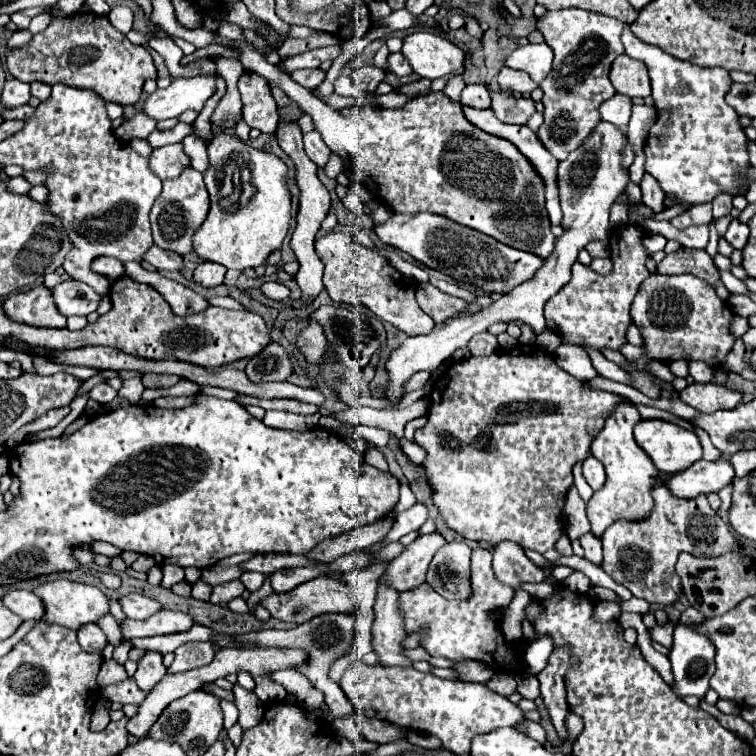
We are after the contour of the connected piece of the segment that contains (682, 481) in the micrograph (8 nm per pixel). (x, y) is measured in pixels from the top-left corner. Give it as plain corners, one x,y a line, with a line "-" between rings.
698,460
694,468
678,472
678,476
670,476
666,486
674,496
692,500
700,494
720,492
726,484
732,482
732,478
734,478
734,468
730,468
728,460
718,460
718,462

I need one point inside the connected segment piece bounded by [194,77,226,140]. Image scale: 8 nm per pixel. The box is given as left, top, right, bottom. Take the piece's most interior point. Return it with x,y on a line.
202,125

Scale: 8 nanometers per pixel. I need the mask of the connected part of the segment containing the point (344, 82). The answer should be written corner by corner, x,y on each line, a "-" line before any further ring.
340,74
338,80
334,82
334,92
340,94
340,96
348,96
348,98
362,98
362,90
352,82
350,76
346,74

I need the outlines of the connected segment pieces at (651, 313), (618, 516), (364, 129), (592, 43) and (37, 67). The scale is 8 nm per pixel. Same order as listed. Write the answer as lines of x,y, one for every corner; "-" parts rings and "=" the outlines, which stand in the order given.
650,274
642,282
634,298
632,320
640,328
644,352
638,360
632,360
630,366
624,370
630,374
628,386
640,390
648,398
660,398
660,386
654,382
656,376
648,370
648,362
674,362
678,358
694,358
694,354
702,354
706,362
716,366
724,360
724,356
732,350
734,344
734,338
728,332
732,320
730,308
716,296
714,288
708,282
692,274
=
632,402
618,404
614,412
606,418
606,426
596,436
592,444
592,456
598,458
606,468
606,484
602,490
594,492
594,496
588,502
586,514
592,524
592,534
602,538
604,530
618,522
618,520
630,520
640,522
646,520
654,508
652,500
652,488
658,484
658,468
654,468
652,460
644,454
644,450
636,444
632,430
640,422
640,414
=
442,92
414,98
400,110
364,106
342,108
340,112
350,120
350,129
338,136
338,143
344,147
346,142
352,156
352,168
362,170
364,184
378,202
386,204
394,212
434,212
484,232
516,250
524,250
540,258
550,256
556,238
550,232
550,220
544,208
542,178
512,142
486,134
470,124
462,114
462,108
450,102
=
568,8
540,16
536,30
542,32
546,44
554,50
552,70
540,84
540,90
544,92
544,122
536,130
536,136
544,144
544,148
558,162
562,162
572,150
580,148
594,132
594,128
602,122
598,106
616,94
608,72
614,58
624,52
620,40
624,24
610,16
586,12
580,8
=
76,12
66,18
54,18
44,32
32,36
30,44
6,52
6,68
16,80
38,80
48,86
66,84
72,88
86,88
106,102
120,106
136,104
140,100
144,80
156,78
156,68
148,50
132,44
110,24
106,16
92,12

